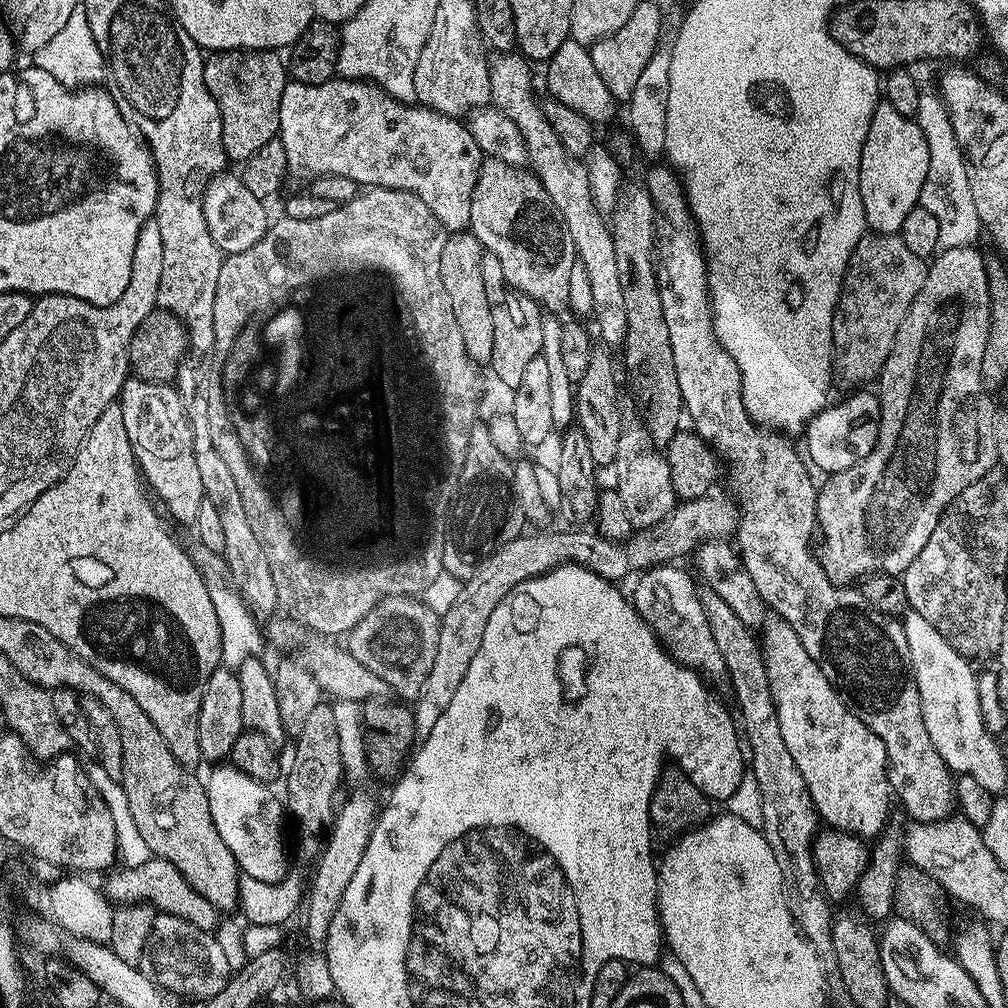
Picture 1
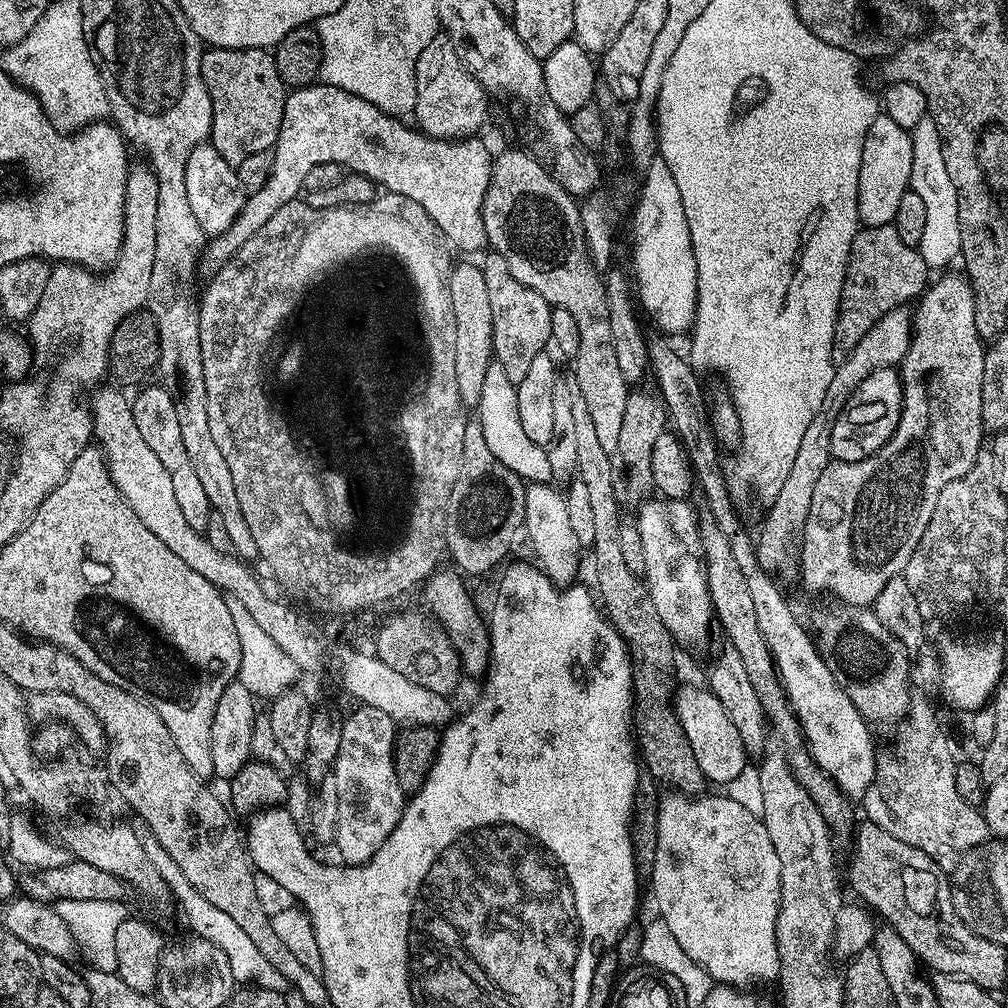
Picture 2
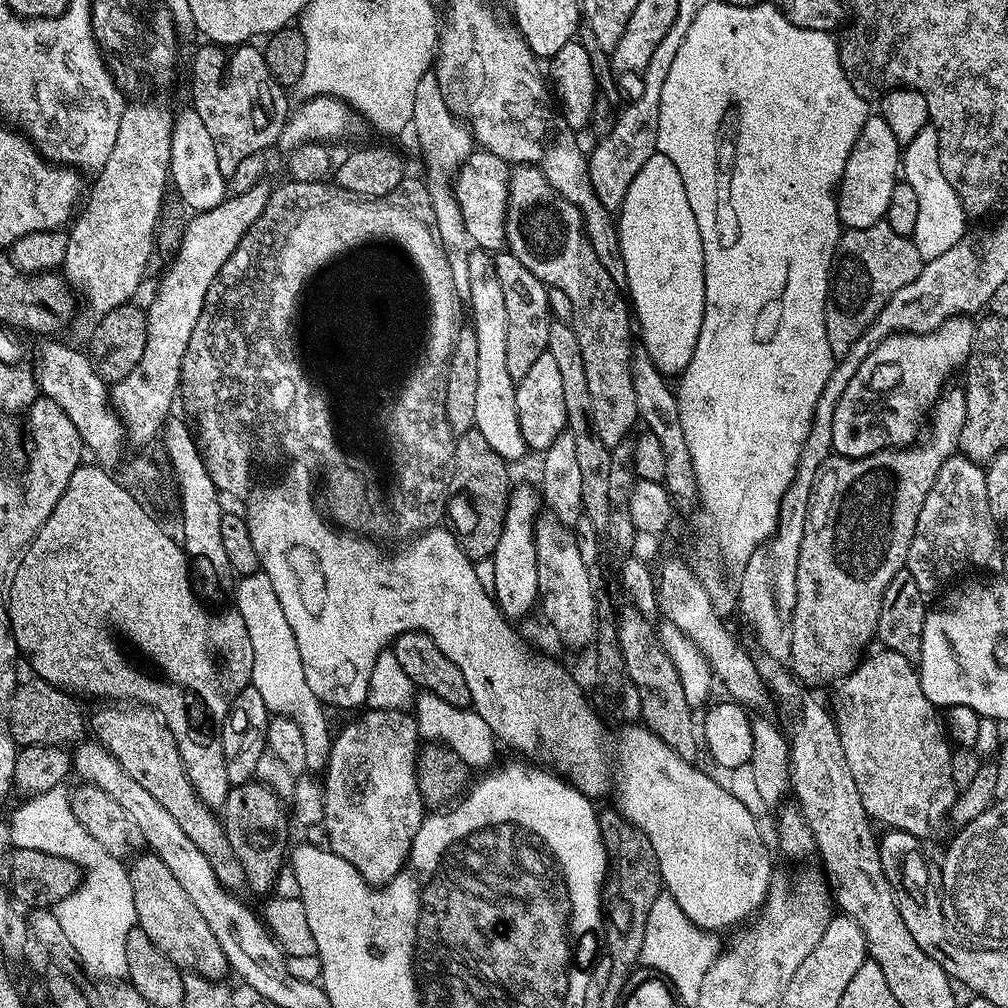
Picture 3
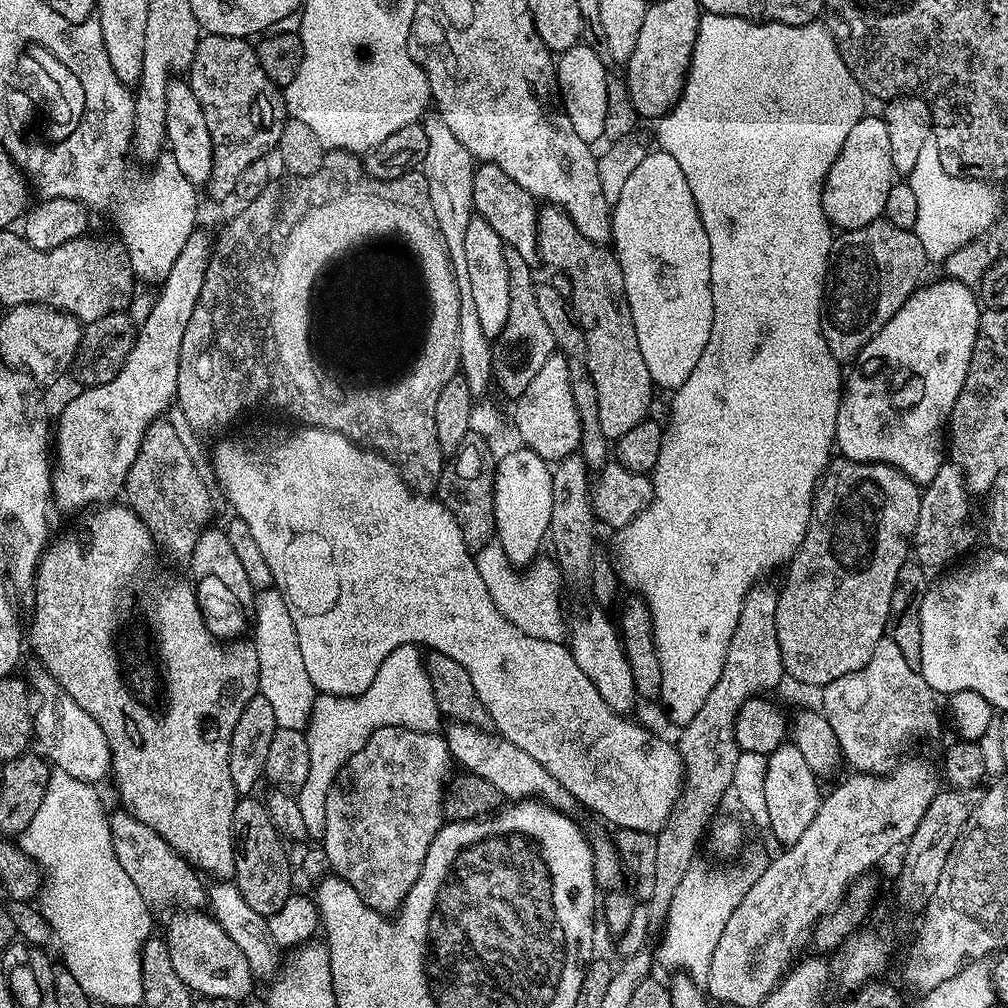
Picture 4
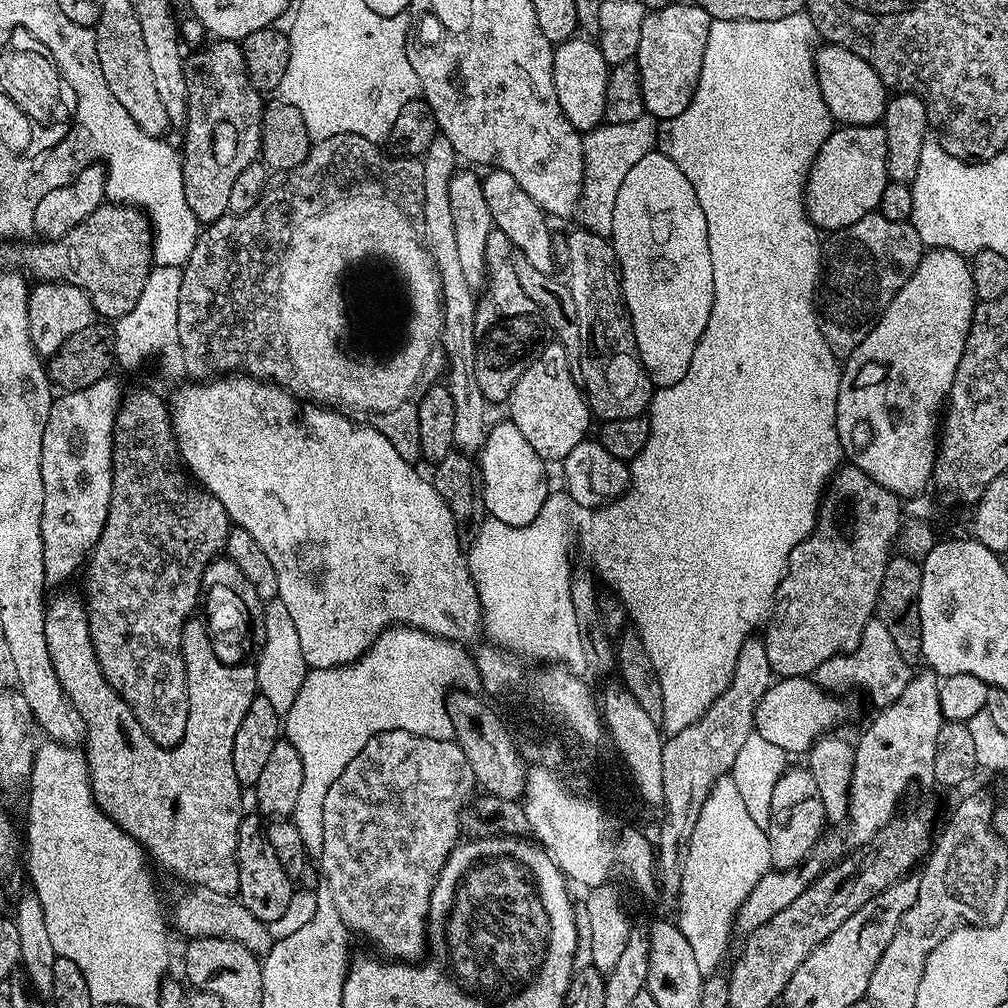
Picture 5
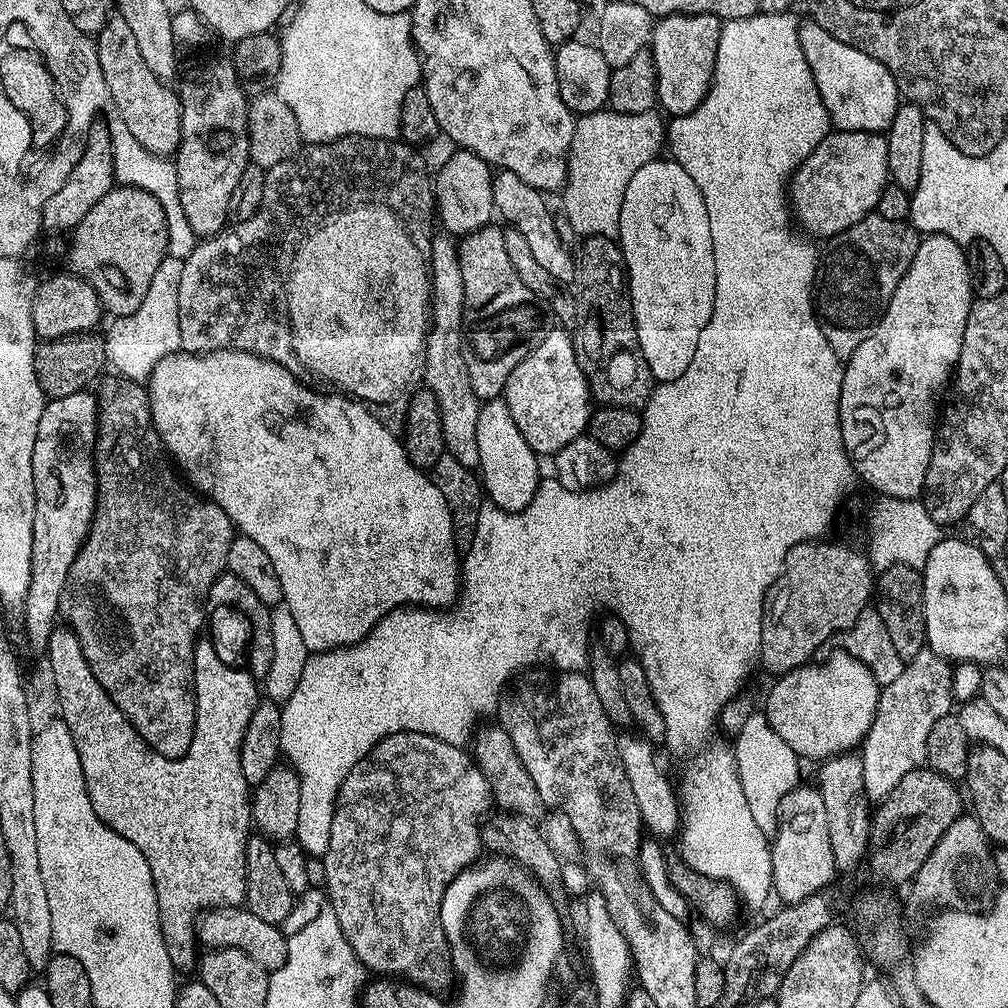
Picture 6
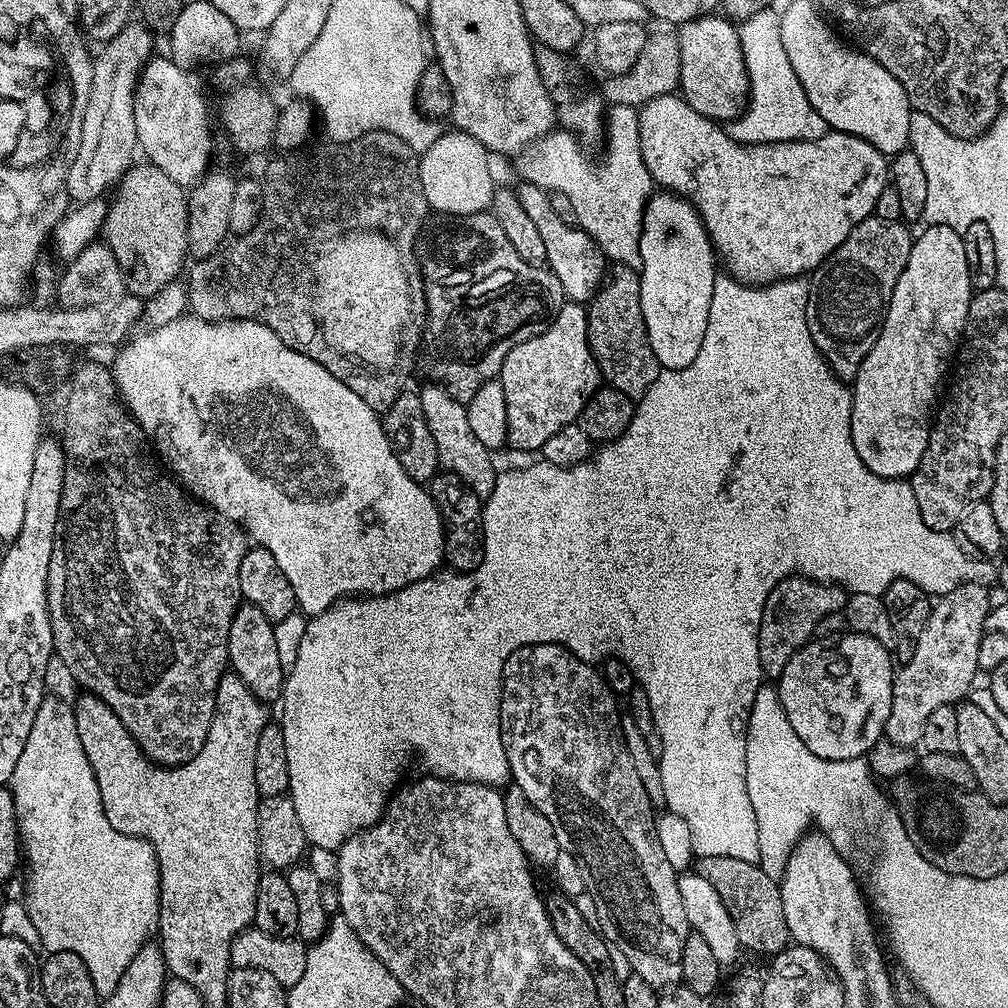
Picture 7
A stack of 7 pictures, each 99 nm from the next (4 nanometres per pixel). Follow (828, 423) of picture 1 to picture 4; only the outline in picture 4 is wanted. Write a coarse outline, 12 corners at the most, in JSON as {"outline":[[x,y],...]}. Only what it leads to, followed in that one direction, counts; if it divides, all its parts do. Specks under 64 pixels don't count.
{"outline":[[917,288],[843,381],[835,447],[921,486],[982,311]]}

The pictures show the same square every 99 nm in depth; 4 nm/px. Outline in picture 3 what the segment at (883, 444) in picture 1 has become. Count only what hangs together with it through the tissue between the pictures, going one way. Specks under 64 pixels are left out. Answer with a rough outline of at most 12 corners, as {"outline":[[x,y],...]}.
{"outline":[[963,387],[919,442],[822,462],[790,671],[854,671],[919,510],[958,452]]}

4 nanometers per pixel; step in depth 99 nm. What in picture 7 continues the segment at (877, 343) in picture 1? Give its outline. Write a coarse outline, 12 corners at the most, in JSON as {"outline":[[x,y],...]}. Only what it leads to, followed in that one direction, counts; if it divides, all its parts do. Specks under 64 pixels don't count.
{"outline":[[867,216],[811,273],[806,322],[845,382],[870,354],[914,232]]}

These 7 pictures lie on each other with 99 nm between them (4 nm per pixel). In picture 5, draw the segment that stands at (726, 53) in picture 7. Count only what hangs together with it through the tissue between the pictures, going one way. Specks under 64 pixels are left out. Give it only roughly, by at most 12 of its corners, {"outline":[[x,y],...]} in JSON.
{"outline":[[695,2],[649,11],[636,68],[644,111],[692,101],[710,17]]}

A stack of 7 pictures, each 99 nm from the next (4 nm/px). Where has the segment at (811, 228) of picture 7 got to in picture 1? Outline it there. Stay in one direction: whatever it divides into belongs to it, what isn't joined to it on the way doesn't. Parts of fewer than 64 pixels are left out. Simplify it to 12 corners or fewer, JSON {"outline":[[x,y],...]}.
{"outline":[[877,104],[860,163],[872,232],[899,233],[930,168],[915,119]]}

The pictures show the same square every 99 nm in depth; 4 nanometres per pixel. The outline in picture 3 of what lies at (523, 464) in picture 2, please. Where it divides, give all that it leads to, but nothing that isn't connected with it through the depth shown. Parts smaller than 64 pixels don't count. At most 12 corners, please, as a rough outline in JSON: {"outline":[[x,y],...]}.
{"outline":[[469,251],[478,346],[474,427],[501,460],[526,453],[506,370],[504,284]]}

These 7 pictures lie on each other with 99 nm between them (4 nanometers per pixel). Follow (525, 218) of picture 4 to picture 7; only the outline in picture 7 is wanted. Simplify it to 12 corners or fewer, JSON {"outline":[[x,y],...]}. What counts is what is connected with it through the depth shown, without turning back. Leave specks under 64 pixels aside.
{"outline":[[514,188],[569,301],[591,300],[606,260],[583,228],[562,222],[547,191]]}

